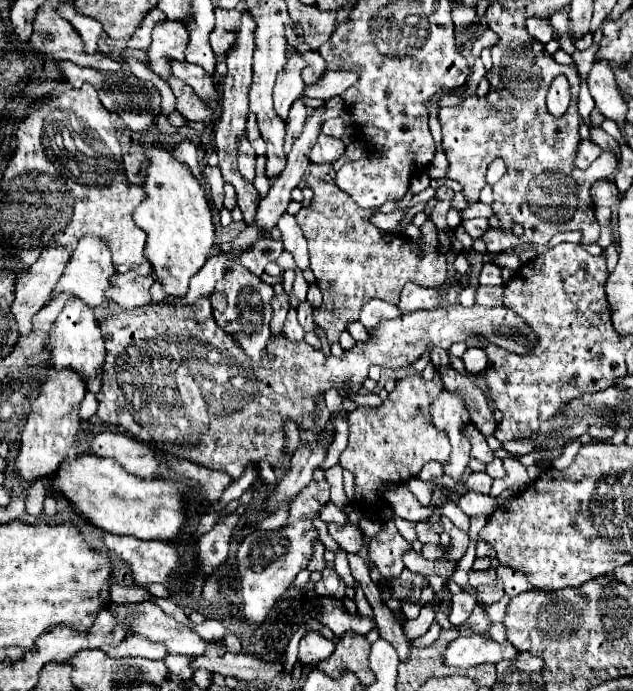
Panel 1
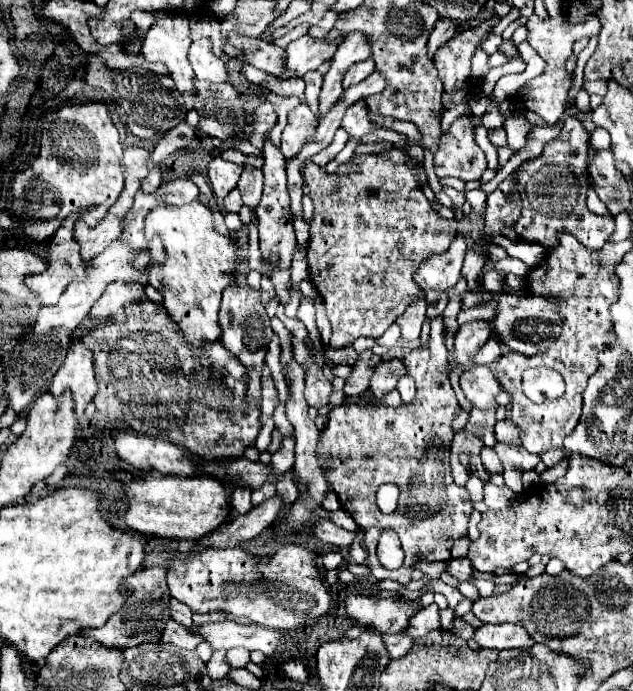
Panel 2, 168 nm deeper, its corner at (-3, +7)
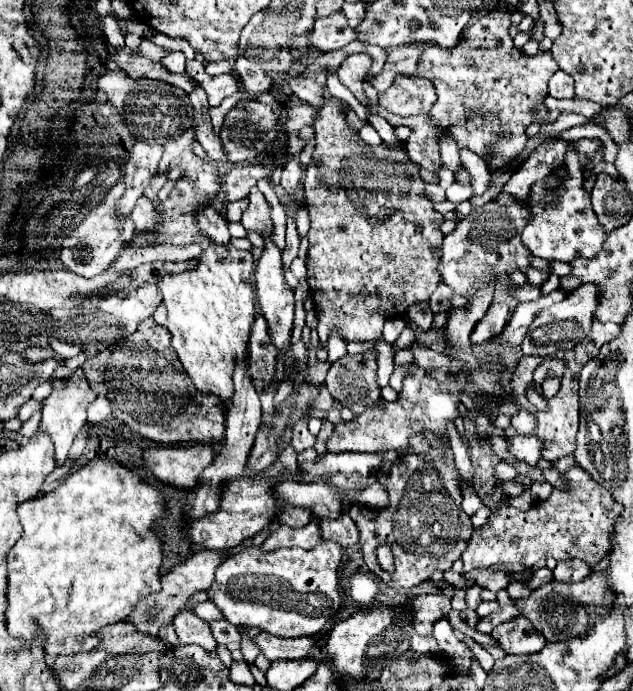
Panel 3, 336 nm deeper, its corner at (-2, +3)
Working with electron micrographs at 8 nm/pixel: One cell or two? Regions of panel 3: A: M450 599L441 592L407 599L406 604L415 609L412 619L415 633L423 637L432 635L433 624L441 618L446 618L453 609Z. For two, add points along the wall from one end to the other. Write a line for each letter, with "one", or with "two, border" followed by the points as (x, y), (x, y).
A: one

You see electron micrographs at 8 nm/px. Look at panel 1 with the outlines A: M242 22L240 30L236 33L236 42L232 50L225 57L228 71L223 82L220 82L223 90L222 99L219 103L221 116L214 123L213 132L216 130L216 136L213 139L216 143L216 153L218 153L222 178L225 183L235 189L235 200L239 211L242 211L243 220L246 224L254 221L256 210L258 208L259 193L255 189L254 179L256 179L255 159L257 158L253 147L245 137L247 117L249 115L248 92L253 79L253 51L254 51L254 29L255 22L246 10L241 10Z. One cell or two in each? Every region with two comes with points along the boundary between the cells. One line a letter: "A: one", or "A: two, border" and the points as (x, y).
A: two, border (244, 136), (240, 139), (240, 146), (236, 155), (236, 166), (238, 173), (252, 184)

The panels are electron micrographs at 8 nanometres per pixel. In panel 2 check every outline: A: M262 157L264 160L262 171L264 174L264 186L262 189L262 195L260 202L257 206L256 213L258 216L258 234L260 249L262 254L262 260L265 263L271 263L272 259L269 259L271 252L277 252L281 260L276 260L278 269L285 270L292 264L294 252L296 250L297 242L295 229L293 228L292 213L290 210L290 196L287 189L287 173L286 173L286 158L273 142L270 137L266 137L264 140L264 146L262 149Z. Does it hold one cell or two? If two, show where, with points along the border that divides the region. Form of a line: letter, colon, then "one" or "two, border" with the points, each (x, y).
A: one

